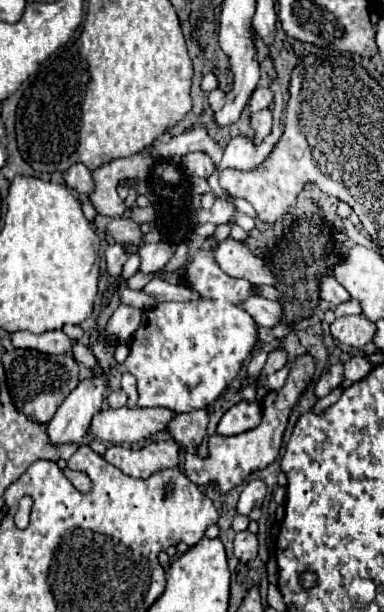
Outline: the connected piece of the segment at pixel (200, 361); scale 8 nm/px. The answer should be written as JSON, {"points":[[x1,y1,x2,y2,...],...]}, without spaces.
{"points":[[194,239,190,245,190,265,184,273,184,285,196,289,202,299,194,303,162,303,150,311,146,311,146,319,132,335,130,355,126,363,118,365,118,371,132,373,138,383,138,407,168,407,176,413,196,411,208,407,236,377,242,361,250,355,258,333,254,319,238,309,234,303,244,301,252,295,252,285,244,279,232,279,220,271,220,267,212,259,212,245,208,239]]}

